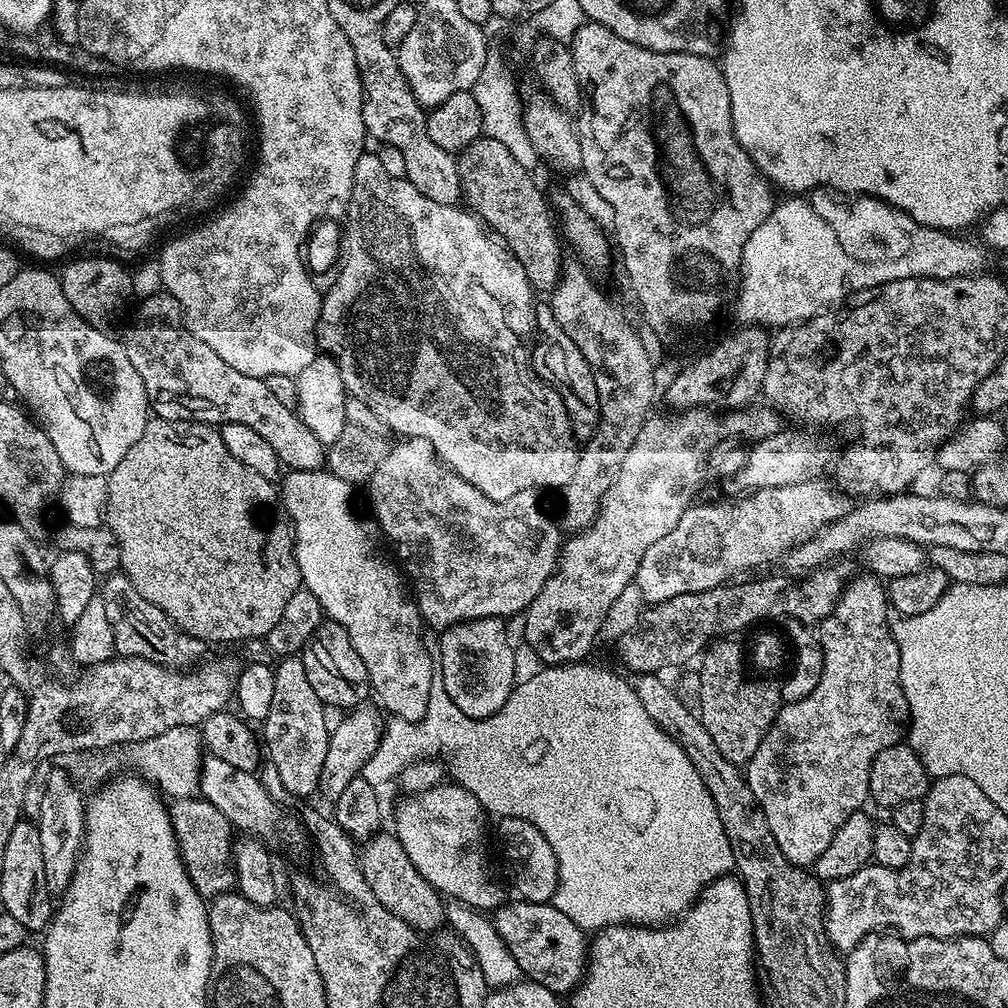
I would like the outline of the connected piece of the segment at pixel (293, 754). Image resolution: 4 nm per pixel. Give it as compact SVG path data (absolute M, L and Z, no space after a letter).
M297 655L285 656L275 665L273 701L270 713L262 722L262 744L268 762L275 766L285 793L290 796L315 795L319 791L330 738L330 724L326 722L322 702L300 659Z

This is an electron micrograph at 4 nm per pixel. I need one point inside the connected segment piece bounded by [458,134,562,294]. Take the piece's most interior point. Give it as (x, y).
(500, 191)

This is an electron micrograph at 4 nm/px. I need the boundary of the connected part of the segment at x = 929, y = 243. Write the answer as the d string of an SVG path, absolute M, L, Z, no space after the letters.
M876 196L834 204L827 208L825 218L805 197L784 199L743 247L742 290L734 304L743 325L791 327L843 303L855 292L878 289L902 278L949 280L987 269L990 252L983 243L924 227Z

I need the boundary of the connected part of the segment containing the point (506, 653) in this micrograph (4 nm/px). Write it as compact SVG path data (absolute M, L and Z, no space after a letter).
M491 619L470 620L439 633L442 650L442 682L450 702L472 720L490 718L510 698L518 683L516 652L504 636L488 636L494 626Z

